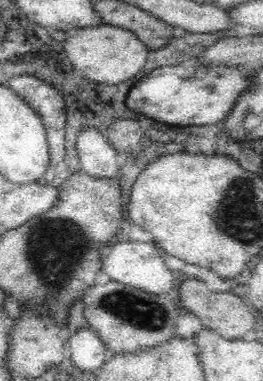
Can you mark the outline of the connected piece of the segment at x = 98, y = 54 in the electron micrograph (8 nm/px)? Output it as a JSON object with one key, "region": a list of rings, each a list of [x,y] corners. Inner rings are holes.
{"region":[[[110,24],[74,29],[62,46],[75,71],[80,71],[91,81],[109,85],[127,81],[137,75],[145,67],[150,52],[135,33]]]}

